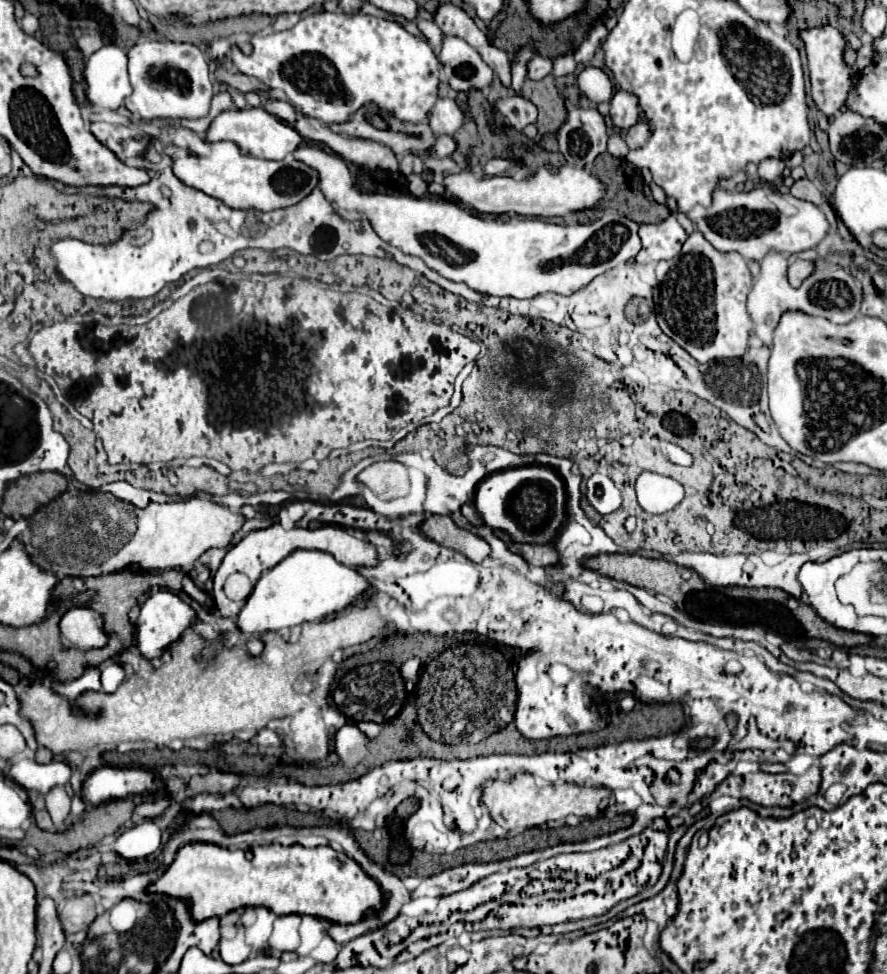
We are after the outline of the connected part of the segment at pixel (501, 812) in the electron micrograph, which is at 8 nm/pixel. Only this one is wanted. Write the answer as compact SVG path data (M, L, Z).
M528 772L512 776L508 782L492 780L482 788L480 802L494 816L494 822L506 830L526 830L532 826L542 826L544 822L566 818L570 814L576 816L596 816L598 810L604 810L612 802L612 792L606 788L590 788L590 786L538 786L534 776Z

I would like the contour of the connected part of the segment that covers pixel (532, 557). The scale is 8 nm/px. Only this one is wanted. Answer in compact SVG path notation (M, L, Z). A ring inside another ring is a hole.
M514 542L514 544L510 544L510 548L532 566L544 568L544 566L558 562L558 554L548 544L518 544L518 542Z

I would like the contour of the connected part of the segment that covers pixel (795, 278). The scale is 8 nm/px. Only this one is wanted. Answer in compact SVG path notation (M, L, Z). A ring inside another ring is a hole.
M796 258L788 264L788 282L798 288L802 286L802 282L814 274L814 262L812 260L804 260L804 258Z

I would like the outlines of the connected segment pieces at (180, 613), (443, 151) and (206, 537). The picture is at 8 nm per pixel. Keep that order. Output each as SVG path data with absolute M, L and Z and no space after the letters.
M160 588L158 592L150 594L138 614L138 620L134 624L134 644L138 648L138 652L148 658L148 660L158 660L162 658L164 652L168 652L168 646L174 644L176 640L182 638L182 634L190 628L192 624L192 608L190 604L186 604L180 596L172 594L172 590Z
M438 136L436 146L432 148L432 152L434 152L436 156L444 158L444 156L450 156L456 148L458 148L458 142L456 142L452 136Z
M190 498L180 502L166 502L166 504L148 504L146 508L136 508L134 512L136 530L118 552L112 556L106 556L102 564L90 564L90 568L82 568L78 572L80 578L84 576L100 576L100 574L112 574L122 570L132 572L164 572L164 570L186 570L190 572L194 562L210 548L224 548L230 544L232 536L242 528L244 516L238 512L232 512L230 508L218 506L214 502L202 500L202 498Z

